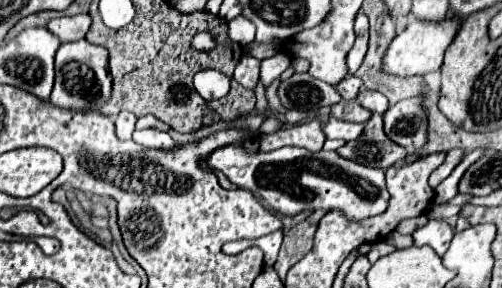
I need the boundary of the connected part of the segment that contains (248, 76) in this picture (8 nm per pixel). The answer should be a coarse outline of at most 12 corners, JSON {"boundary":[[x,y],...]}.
{"boundary":[[242,57],[234,79],[246,89],[258,83],[260,61]]}

